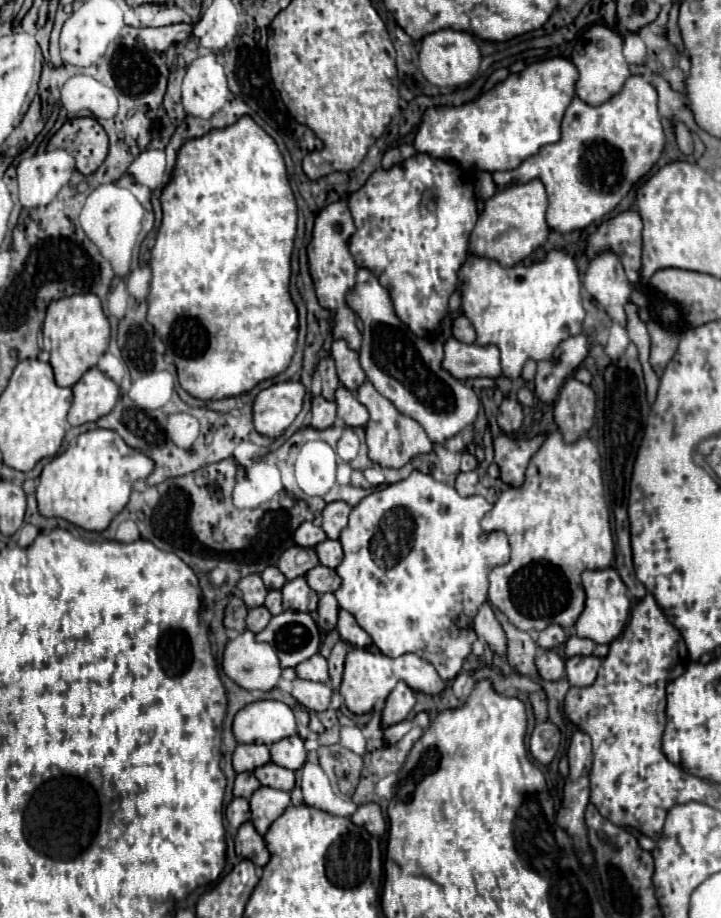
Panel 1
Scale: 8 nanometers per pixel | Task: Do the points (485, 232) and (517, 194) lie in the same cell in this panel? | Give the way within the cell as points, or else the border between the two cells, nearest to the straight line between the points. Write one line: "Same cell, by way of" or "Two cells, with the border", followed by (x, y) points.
Same cell, by way of (491, 207)

